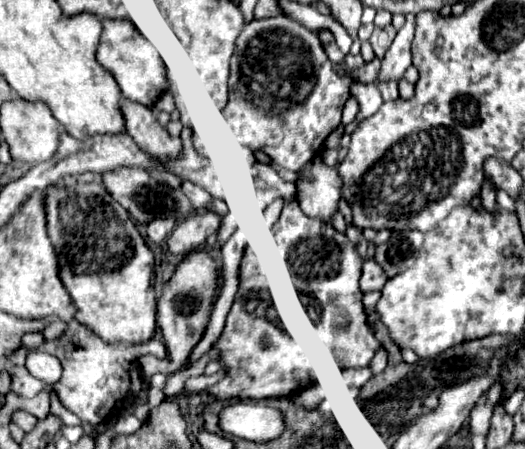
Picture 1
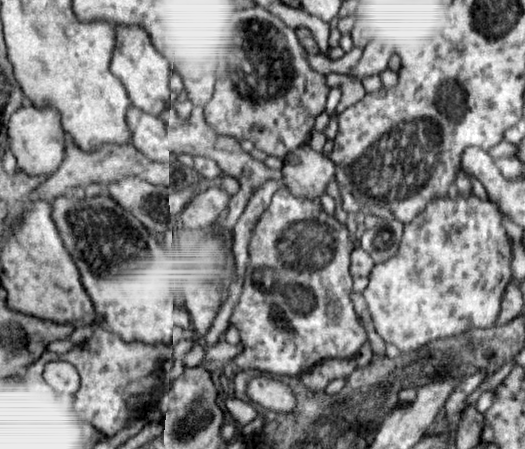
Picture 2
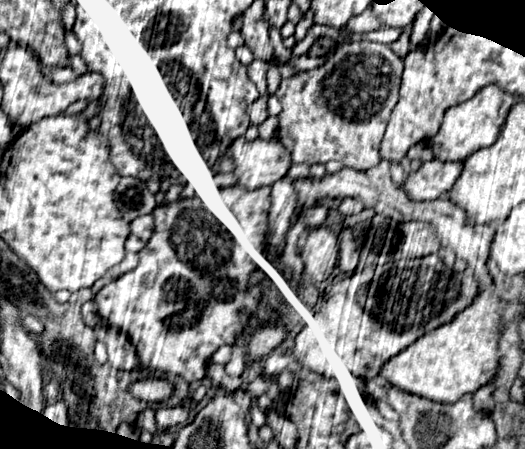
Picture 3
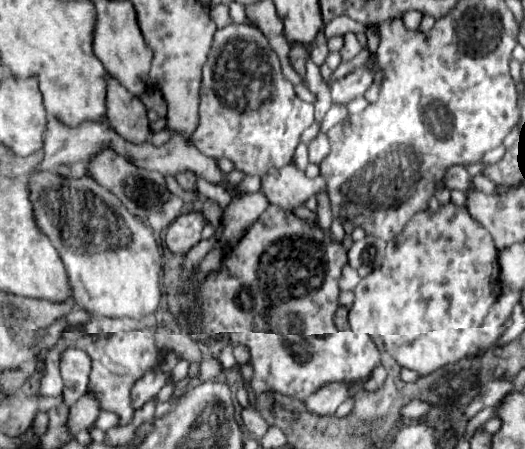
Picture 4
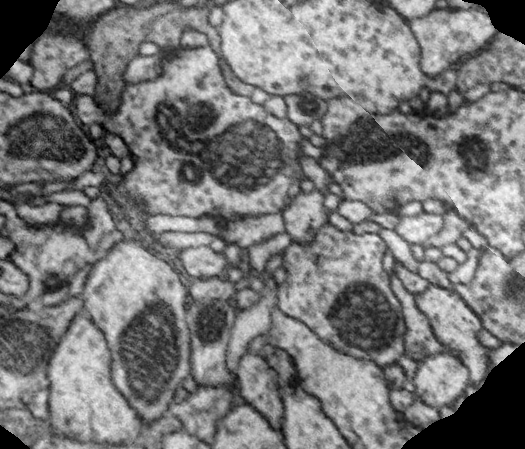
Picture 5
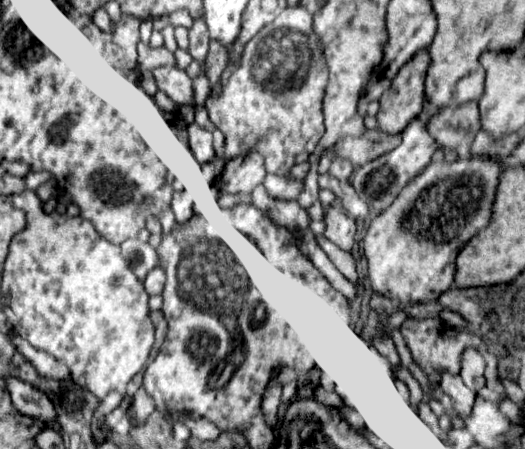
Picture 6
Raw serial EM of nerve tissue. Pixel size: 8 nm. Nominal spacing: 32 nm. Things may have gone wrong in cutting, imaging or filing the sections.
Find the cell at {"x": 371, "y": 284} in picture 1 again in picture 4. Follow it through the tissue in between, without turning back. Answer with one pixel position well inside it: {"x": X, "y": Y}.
{"x": 349, "y": 281}

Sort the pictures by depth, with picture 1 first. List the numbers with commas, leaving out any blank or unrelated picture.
1, 2, 3, 4, 5, 6

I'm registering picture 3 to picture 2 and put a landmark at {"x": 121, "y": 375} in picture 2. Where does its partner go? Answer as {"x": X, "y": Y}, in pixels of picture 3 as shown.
{"x": 312, "y": 414}

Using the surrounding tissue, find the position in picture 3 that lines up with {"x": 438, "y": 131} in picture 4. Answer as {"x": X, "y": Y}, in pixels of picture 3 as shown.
{"x": 157, "y": 41}

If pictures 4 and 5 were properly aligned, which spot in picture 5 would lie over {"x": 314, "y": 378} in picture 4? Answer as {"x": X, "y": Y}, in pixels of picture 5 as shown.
{"x": 156, "y": 89}

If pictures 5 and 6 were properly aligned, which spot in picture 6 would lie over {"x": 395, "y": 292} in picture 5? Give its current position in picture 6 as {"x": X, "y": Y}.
{"x": 238, "y": 57}

